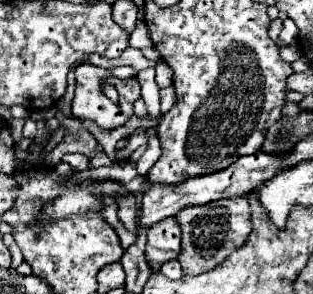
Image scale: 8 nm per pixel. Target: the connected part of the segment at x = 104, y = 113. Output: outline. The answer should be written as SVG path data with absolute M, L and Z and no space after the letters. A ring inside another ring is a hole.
M83 62L83 64L79 64L75 68L75 76L77 76L77 88L75 88L75 98L73 98L71 104L72 114L77 117L85 117L87 120L93 120L103 128L117 128L117 126L125 124L125 120L133 114L133 102L137 98L141 98L141 88L139 88L139 82L135 78L119 80L119 78L109 76L107 70L95 68L95 66L87 64L87 62ZM103 84L111 84L111 86L117 88L117 92L119 92L117 102L109 100L103 94Z

